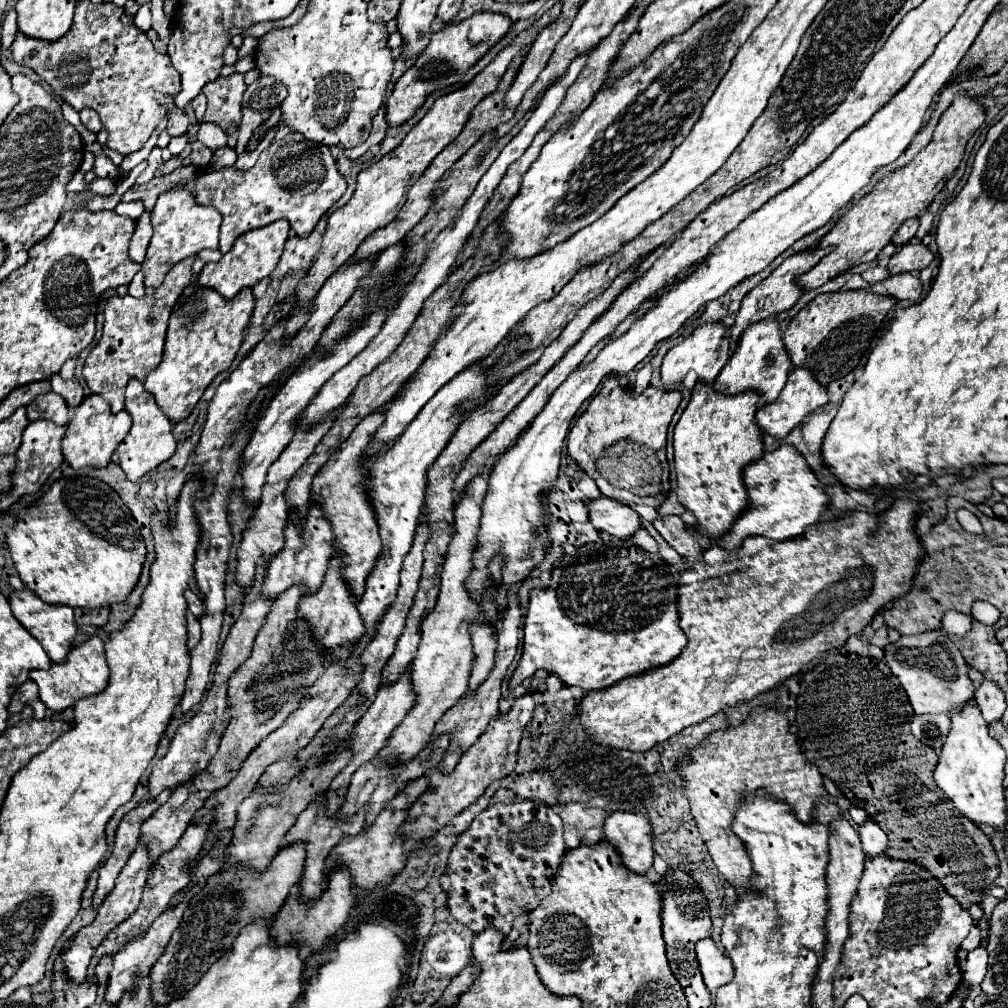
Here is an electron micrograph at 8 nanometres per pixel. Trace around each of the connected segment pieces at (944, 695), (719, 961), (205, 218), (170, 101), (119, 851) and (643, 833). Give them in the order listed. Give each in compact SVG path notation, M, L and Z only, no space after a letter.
M950 610L942 618L940 628L936 628L934 632L900 636L898 642L890 642L884 648L884 660L906 690L916 714L950 712L952 708L960 708L966 700L974 698L974 686L966 674L968 664L956 644L950 640L952 634L966 634L970 630L970 622L970 616Z
M704 938L696 944L696 956L700 962L704 982L710 992L716 992L724 984L730 984L730 980L734 976L732 962L722 950L718 950L718 946L712 942L712 938Z
M172 188L158 196L158 202L154 206L152 214L152 226L154 234L146 250L146 258L142 262L144 272L144 286L158 288L162 284L166 272L178 264L180 260L188 256L196 256L204 248L218 248L218 230L222 216L216 212L216 208L200 206L194 200L194 194L182 188Z
M166 96L162 98L162 104L168 108L168 134L170 136L180 136L180 134L186 134L188 130L188 114L184 110L178 110L176 104L174 104L174 98L172 96Z
M166 788L162 790L154 800L144 800L140 802L132 812L128 812L118 830L116 830L116 844L114 844L114 850L110 854L110 858L104 862L104 866L100 868L100 878L98 878L98 888L94 892L94 906L98 906L104 896L114 888L114 880L116 876L120 874L120 870L124 868L126 860L130 858L130 854L134 852L134 846L138 844L138 838L140 838L140 826L142 822L152 816L172 794L174 790L172 788Z
M612 812L604 822L604 842L614 846L620 852L622 864L636 872L644 874L652 866L654 848L650 842L650 822L644 816L630 812Z

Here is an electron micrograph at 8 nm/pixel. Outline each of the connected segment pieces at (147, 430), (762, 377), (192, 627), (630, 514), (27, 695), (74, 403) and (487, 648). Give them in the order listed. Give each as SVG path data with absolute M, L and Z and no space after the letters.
M130 380L130 384L126 386L126 412L132 416L132 428L126 434L126 438L120 442L116 454L120 458L120 466L126 472L128 480L136 482L140 476L154 470L174 454L176 438L172 436L172 422L158 408L152 394L144 390L140 380Z
M768 318L768 320L762 320L746 328L746 332L740 336L734 356L722 368L712 388L718 390L720 394L740 394L740 392L752 390L752 392L762 394L766 404L772 404L778 398L778 394L782 392L790 370L792 370L792 362L782 344L780 322L776 318Z
M188 612L186 616L188 616L188 642L186 642L186 646L188 646L188 650L192 650L200 640L200 622L194 618L192 612Z
M606 496L588 502L588 518L596 530L616 538L630 538L642 528L640 516L628 504Z
M26 680L20 688L18 688L18 694L22 696L22 700L34 710L34 718L36 720L42 720L44 714L46 714L46 706L40 702L38 698L38 686L32 682L32 680Z
M52 376L50 382L52 382L52 390L66 400L68 410L70 410L70 420L72 420L76 408L80 406L80 402L82 402L82 398L84 398L82 386L80 386L78 380L74 380L74 378L72 378L72 380L62 380L60 376Z
M474 624L472 628L472 644L474 644L474 654L476 662L472 666L472 676L470 676L470 686L468 690L474 692L480 682L486 680L488 672L494 666L494 652L496 652L496 628L486 626L486 624Z

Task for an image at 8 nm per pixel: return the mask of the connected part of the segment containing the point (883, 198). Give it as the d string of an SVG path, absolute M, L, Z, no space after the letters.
M958 94L950 104L950 108L942 114L930 144L922 152L918 152L910 164L880 180L876 188L870 194L866 194L858 204L854 204L854 208L850 208L834 224L834 228L818 242L816 248L830 246L832 252L826 254L812 270L808 270L796 280L802 292L826 284L828 280L844 274L852 266L876 260L878 252L890 242L892 234L902 226L902 222L920 216L930 206L934 196L942 190L946 180L958 168L964 156L966 142L982 126L982 122L984 122L984 108L976 104L968 94Z

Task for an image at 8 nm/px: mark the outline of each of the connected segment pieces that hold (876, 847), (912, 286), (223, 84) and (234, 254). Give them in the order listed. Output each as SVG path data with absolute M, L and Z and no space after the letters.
M868 820L866 824L862 824L860 830L858 830L858 834L860 834L862 848L864 848L864 852L866 852L868 858L876 858L876 856L884 854L888 838L886 838L884 830L874 820Z
M896 274L896 276L888 276L882 282L876 282L872 286L872 292L886 294L886 296L892 296L896 300L916 302L920 298L922 284L920 284L920 278L916 274Z
M238 72L206 84L202 88L202 92L208 98L208 108L206 108L204 120L214 122L224 130L230 124L240 124L240 118L242 118L240 102L242 102L244 90L246 90L244 76Z
M278 220L278 222L270 224L270 226L256 228L256 230L250 230L246 234L242 234L234 242L230 252L226 252L218 262L208 262L202 268L202 272L198 276L198 284L214 288L216 292L220 292L226 298L234 298L242 288L252 286L258 280L270 276L270 272L276 268L276 264L280 260L284 242L288 238L288 230L290 230L288 220Z

